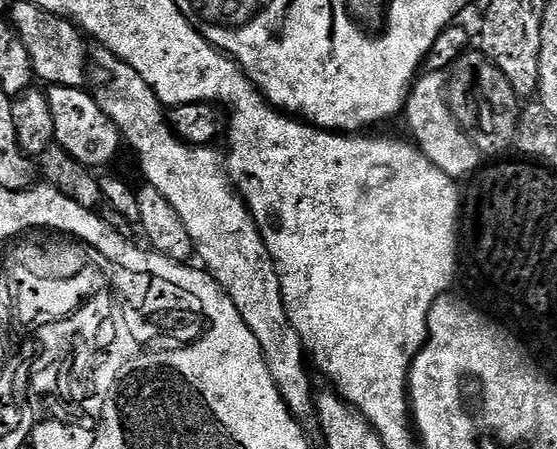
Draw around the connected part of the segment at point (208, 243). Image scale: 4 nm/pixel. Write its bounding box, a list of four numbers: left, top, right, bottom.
[89,46,316,422]

